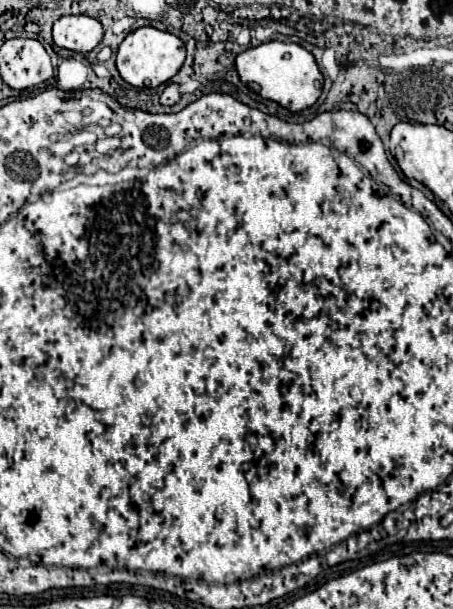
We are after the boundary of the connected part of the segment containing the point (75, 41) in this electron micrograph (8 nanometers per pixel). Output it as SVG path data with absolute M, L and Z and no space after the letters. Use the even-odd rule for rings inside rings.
M61 16L53 24L53 42L73 52L91 52L103 38L103 26L91 16Z

